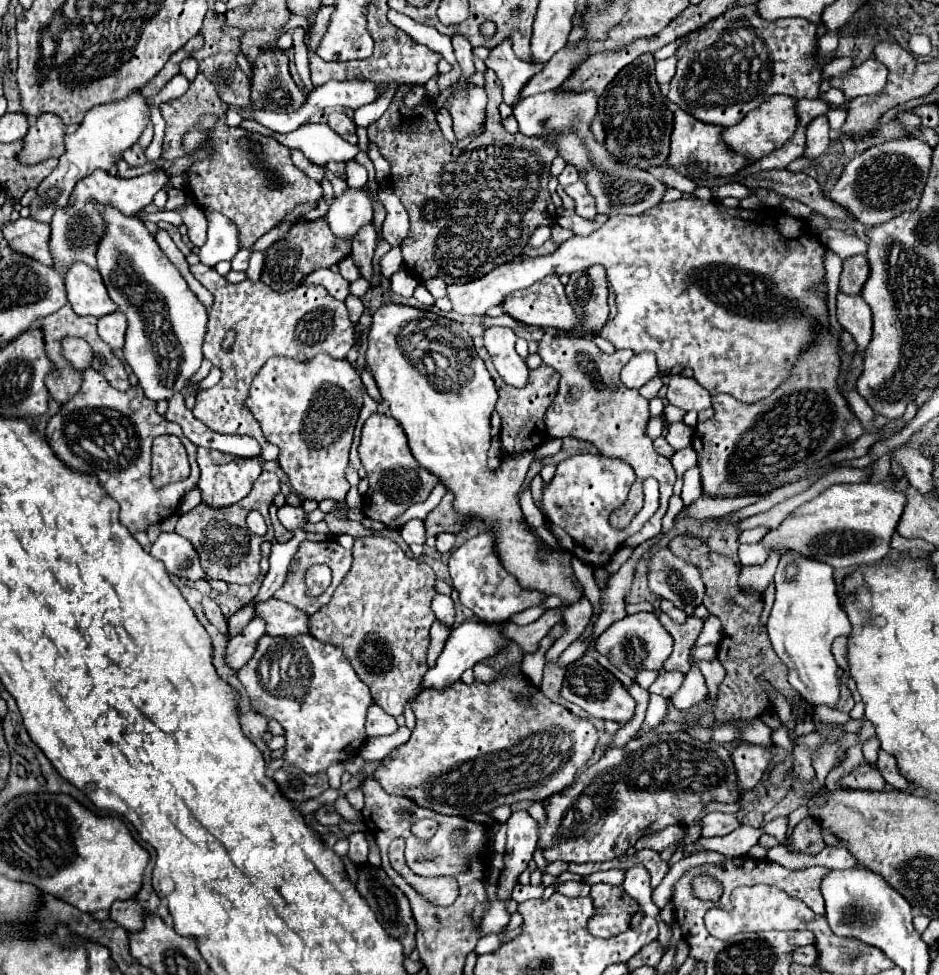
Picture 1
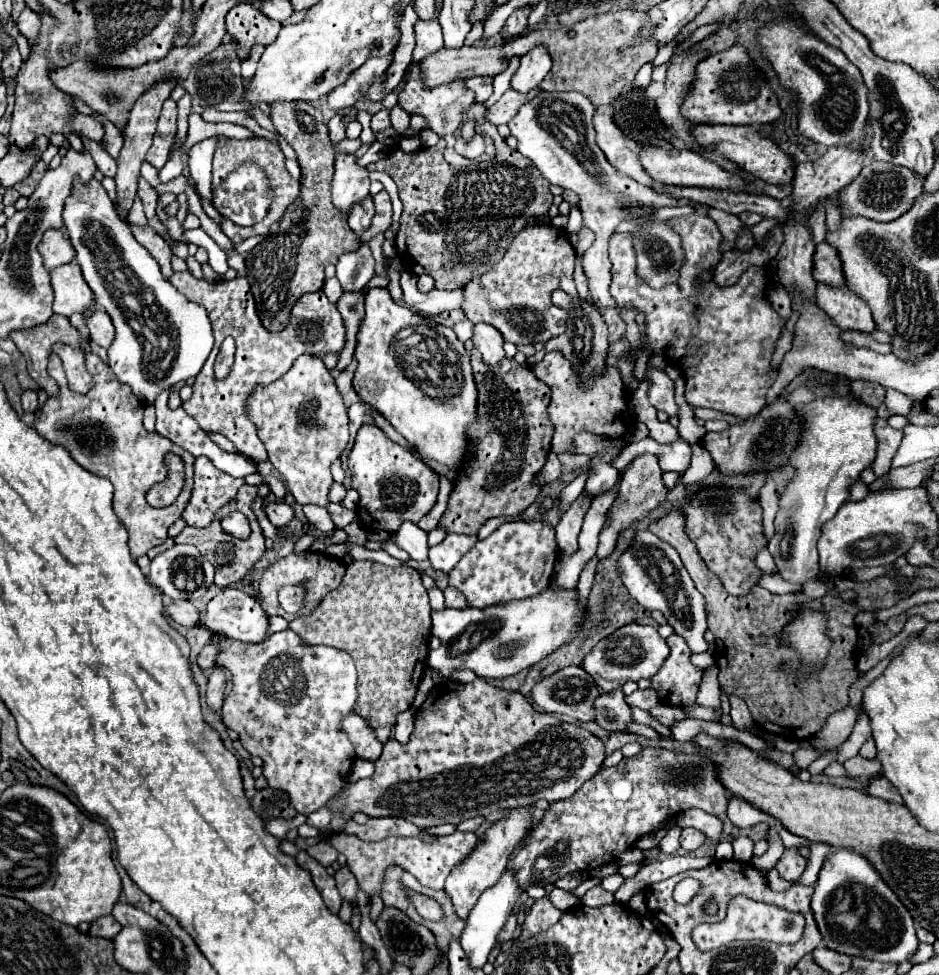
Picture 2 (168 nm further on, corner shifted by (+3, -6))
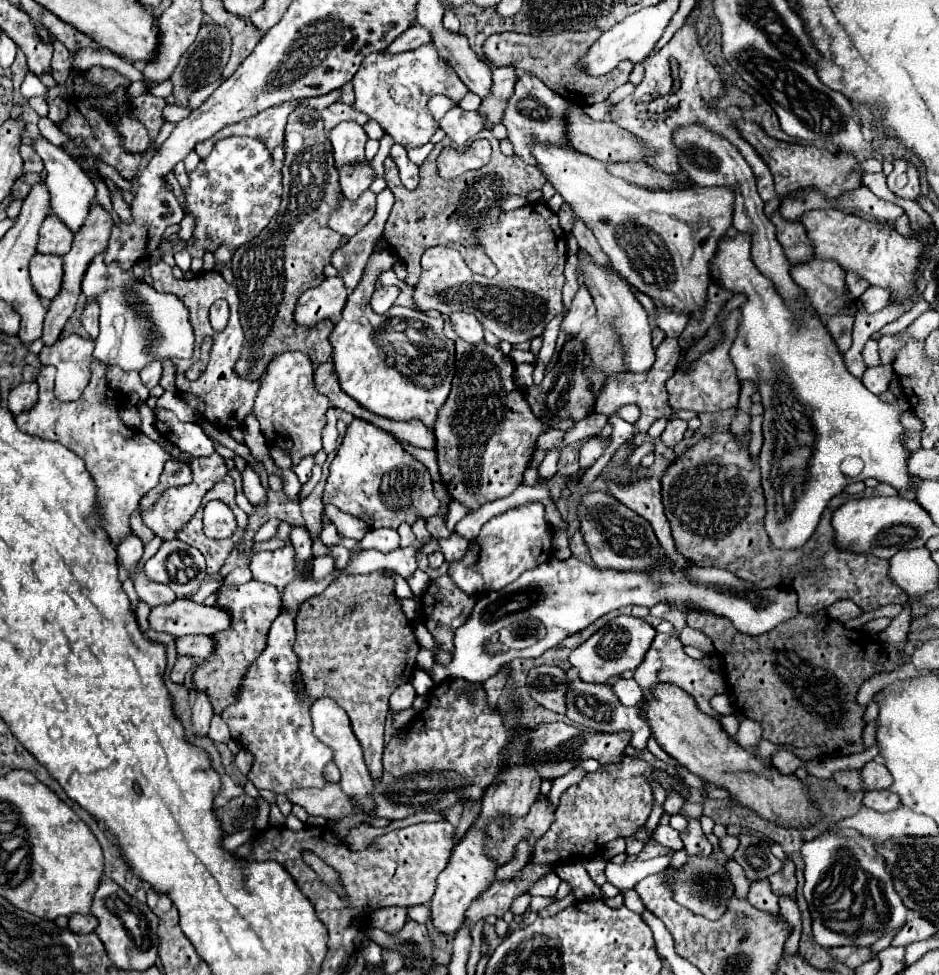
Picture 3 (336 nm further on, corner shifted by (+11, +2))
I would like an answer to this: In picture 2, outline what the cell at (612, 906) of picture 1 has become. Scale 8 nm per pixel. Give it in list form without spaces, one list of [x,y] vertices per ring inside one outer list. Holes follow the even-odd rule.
[[[596,886],[596,888],[592,888],[592,890],[586,892],[586,896],[582,898],[582,902],[586,906],[604,906],[604,904],[614,902],[614,896],[610,892],[606,892],[602,886]]]

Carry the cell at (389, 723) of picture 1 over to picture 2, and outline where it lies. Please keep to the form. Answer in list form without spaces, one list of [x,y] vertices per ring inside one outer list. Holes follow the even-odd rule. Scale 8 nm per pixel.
[[[350,714],[342,720],[340,724],[342,732],[348,734],[348,738],[352,740],[354,744],[354,752],[360,760],[368,760],[368,762],[376,762],[380,758],[380,752],[382,752],[382,746],[380,742],[376,740],[376,734],[374,730],[364,724],[364,720],[356,714]]]

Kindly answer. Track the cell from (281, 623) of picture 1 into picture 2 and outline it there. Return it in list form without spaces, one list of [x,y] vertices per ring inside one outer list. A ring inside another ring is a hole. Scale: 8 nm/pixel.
[[[224,588],[218,596],[214,596],[208,602],[198,626],[206,626],[212,634],[220,634],[224,638],[256,644],[256,642],[264,640],[264,634],[266,634],[266,628],[268,628],[268,616],[264,614],[262,606],[250,594],[246,594],[244,590]]]

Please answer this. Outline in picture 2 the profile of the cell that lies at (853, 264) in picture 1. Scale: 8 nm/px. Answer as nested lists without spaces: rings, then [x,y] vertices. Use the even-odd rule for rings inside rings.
[[[826,242],[818,244],[816,252],[814,252],[814,280],[824,282],[828,286],[842,286],[844,284],[840,258],[838,258],[836,250]]]

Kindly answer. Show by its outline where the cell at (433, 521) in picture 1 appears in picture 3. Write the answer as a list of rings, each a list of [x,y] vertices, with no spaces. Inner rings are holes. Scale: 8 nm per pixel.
[[[460,338],[456,340],[456,376],[452,382],[452,392],[436,420],[434,436],[442,482],[452,500],[464,504],[470,514],[486,502],[510,496],[518,486],[524,484],[524,472],[536,452],[536,440],[544,432],[542,422],[532,414],[524,390],[516,384],[514,370],[514,362],[498,348],[492,348],[486,342],[468,344]]]

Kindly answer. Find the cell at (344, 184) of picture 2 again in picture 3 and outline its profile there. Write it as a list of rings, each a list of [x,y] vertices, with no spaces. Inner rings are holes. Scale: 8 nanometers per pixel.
[[[342,122],[328,134],[328,140],[332,142],[334,160],[336,160],[338,170],[346,164],[364,164],[366,162],[364,144],[368,136],[360,124]]]

